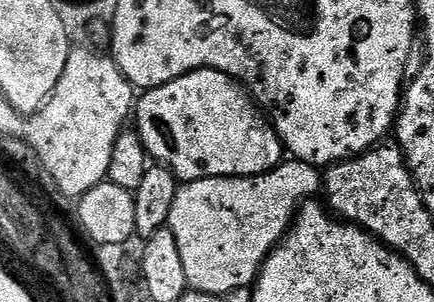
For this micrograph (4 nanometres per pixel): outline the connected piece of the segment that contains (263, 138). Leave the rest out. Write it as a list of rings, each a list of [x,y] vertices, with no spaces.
[[[203,67],[201,71],[191,71],[174,81],[170,81],[161,87],[150,87],[143,92],[144,95],[135,100],[134,103],[134,130],[139,135],[142,145],[148,150],[149,156],[157,164],[163,165],[180,181],[191,181],[194,179],[205,179],[206,177],[230,177],[231,175],[264,175],[280,166],[285,158],[284,144],[280,142],[280,136],[276,134],[276,128],[266,118],[265,112],[254,102],[251,94],[235,79],[231,79],[226,73],[215,71],[209,67]]]

